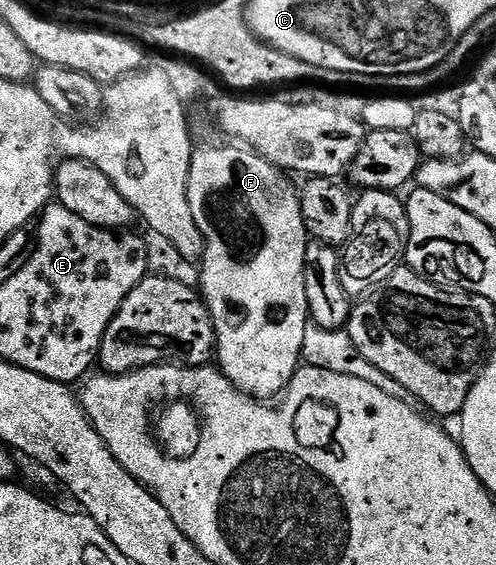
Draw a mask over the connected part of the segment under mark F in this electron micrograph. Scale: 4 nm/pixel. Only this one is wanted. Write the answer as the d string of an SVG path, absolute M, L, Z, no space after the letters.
M234 143L226 144L230 145L201 146L199 144L194 150L194 158L190 160L188 203L192 207L192 219L196 219L196 227L203 229L206 234L206 246L200 262L200 268L202 268L200 292L214 324L217 368L221 369L223 375L233 383L238 392L247 393L249 397L259 399L274 399L285 390L294 378L294 372L303 364L304 331L310 321L308 295L304 291L304 267L306 266L304 255L308 244L308 234L302 214L302 198L296 185L294 189L293 183L290 182L293 180L283 170L277 169L272 163L268 163L268 159L264 159L249 147L239 147Z

